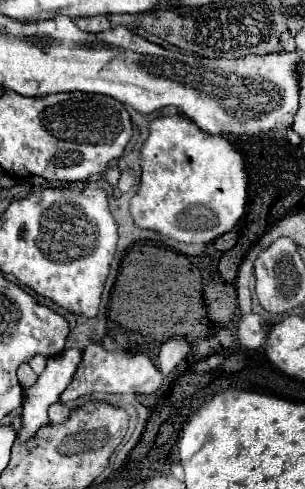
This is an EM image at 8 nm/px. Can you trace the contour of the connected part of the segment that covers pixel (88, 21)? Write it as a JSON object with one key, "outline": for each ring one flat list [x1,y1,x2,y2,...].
{"outline":[[92,16,92,18,76,18,74,20,76,26,84,32,92,32,92,34,98,34,98,32,104,32,110,28,110,22,106,16]]}

